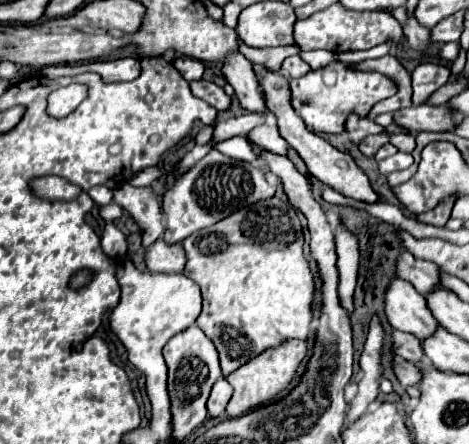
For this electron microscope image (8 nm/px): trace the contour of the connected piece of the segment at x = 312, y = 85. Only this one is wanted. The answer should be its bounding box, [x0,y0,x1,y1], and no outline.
[290,62,398,134]

